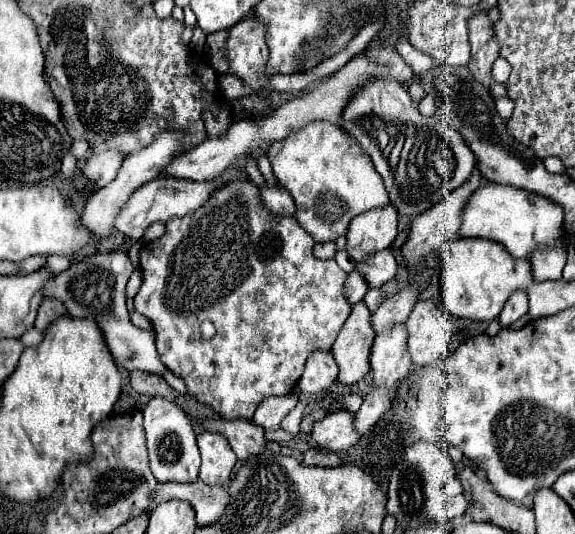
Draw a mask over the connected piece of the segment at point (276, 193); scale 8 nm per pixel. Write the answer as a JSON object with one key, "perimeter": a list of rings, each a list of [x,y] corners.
{"perimeter":[[[265,183],[261,189],[261,199],[267,205],[267,209],[277,217],[295,217],[295,203],[287,191],[281,189],[281,185],[269,185]]]}

